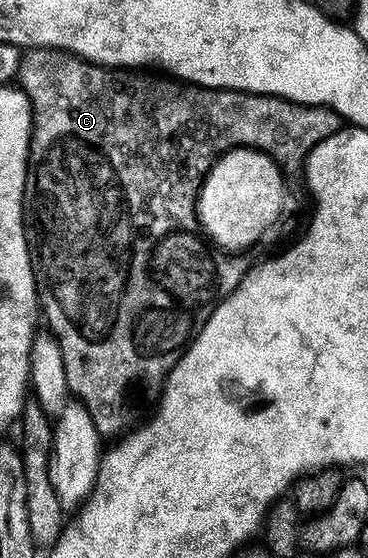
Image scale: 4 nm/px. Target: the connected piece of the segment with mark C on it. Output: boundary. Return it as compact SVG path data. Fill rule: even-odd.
M31 48L20 57L17 86L29 100L33 115L31 151L27 154L27 187L23 193L23 231L27 237L27 249L32 253L31 267L35 273L39 308L42 317L47 317L46 329L59 342L68 391L88 410L99 435L115 440L140 425L146 406L154 407L158 403L171 369L187 353L191 339L249 272L249 265L243 256L220 252L199 230L192 232L191 194L198 194L211 167L231 149L260 150L278 164L284 175L290 176L298 170L300 173L306 167L313 148L317 148L321 140L329 140L329 136L344 129L345 122L336 110L325 106L302 106L300 102L288 102L275 94L260 96L242 88L218 90L215 86L196 86L194 82L156 76L151 72L136 72L131 68L108 68L54 48ZM181 286L191 286L191 292L175 292Z

